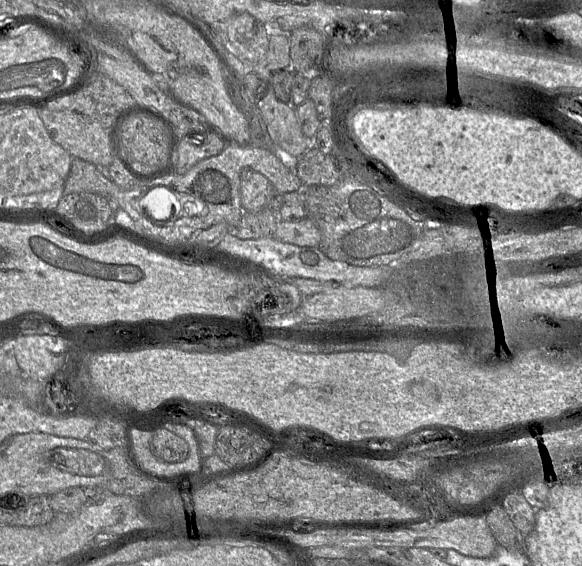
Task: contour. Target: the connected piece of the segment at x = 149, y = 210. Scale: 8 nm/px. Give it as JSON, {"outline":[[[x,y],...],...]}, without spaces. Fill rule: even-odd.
{"outline":[[[164,186],[151,188],[147,193],[133,199],[134,209],[157,226],[167,226],[179,215],[180,200],[177,193]]]}

